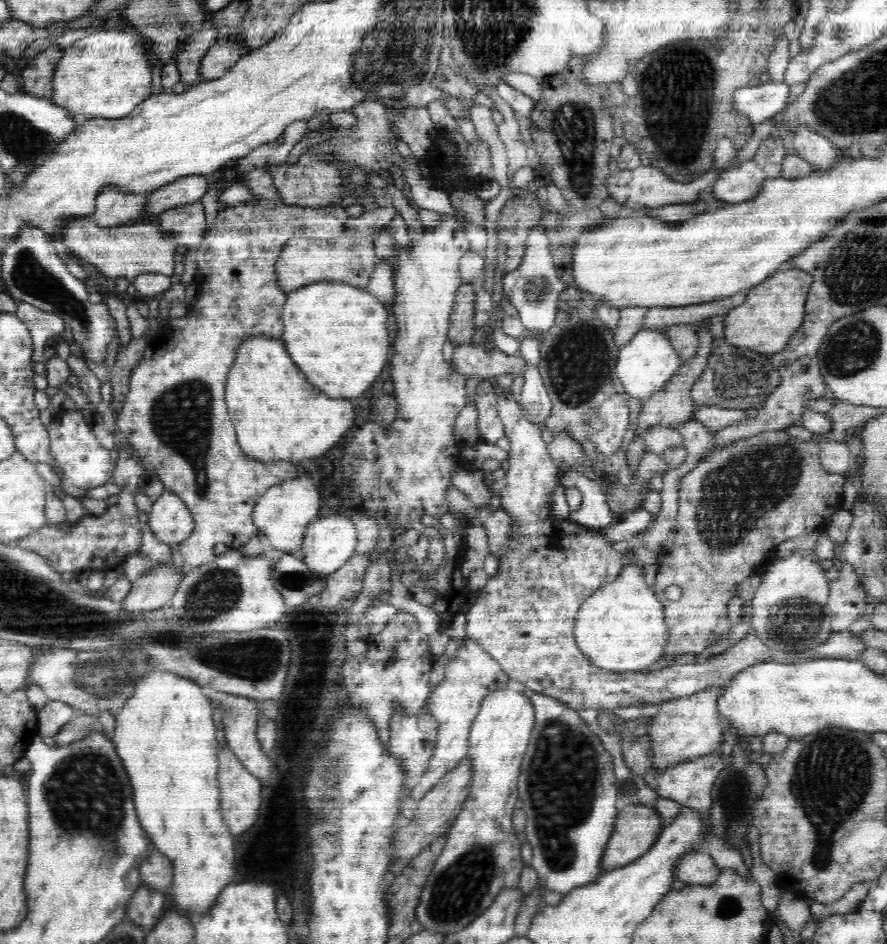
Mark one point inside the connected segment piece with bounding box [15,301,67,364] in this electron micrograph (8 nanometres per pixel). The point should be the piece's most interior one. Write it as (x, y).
(42, 325)

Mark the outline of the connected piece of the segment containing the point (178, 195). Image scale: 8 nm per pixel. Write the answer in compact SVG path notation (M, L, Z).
M195 175L176 180L147 196L146 218L162 214L166 209L202 201L209 190L209 176Z

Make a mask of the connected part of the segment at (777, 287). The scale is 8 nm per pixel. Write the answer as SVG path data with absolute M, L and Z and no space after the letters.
M794 268L784 272L776 271L762 284L753 286L752 290L746 292L745 301L732 307L724 316L726 342L768 356L780 352L804 320L805 304L812 283L810 274Z

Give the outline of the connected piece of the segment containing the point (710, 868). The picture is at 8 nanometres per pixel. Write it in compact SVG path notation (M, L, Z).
M704 850L690 851L679 858L675 865L674 875L690 885L712 884L720 871L713 858Z

